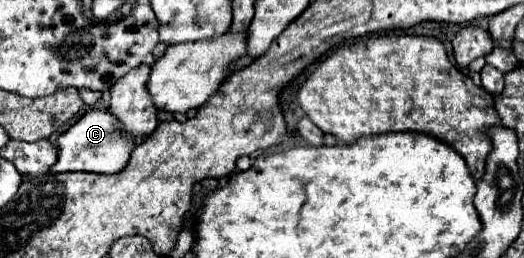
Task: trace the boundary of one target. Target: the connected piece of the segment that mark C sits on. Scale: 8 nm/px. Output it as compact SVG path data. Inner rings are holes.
M91 109L87 111L75 125L71 125L57 139L57 163L51 167L53 173L65 171L85 171L85 173L101 173L115 175L125 169L131 157L131 141L117 133L119 123L111 115L109 109Z

